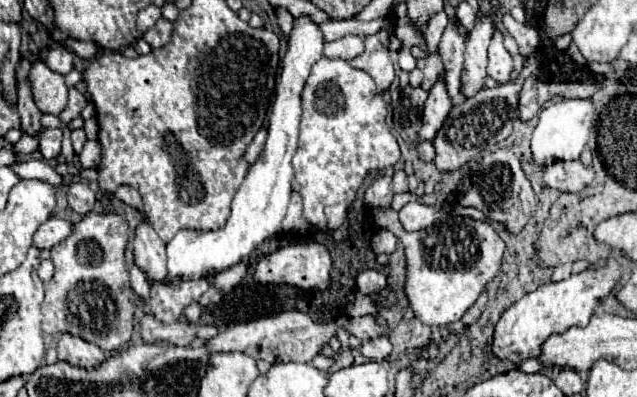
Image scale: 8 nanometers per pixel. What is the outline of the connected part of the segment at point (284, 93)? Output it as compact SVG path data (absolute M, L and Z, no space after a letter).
M310 16L294 18L292 32L288 36L288 52L282 58L281 78L276 86L276 100L270 114L268 138L262 154L250 166L242 186L236 192L236 204L232 204L232 214L224 228L216 232L196 232L196 230L180 230L168 244L168 278L180 276L182 280L204 278L208 270L228 270L238 264L244 256L248 256L260 242L266 238L274 238L282 232L282 220L286 216L290 192L292 192L292 156L298 148L298 124L300 124L300 94L304 82L310 76L310 68L314 62L322 58L324 34L320 26Z

